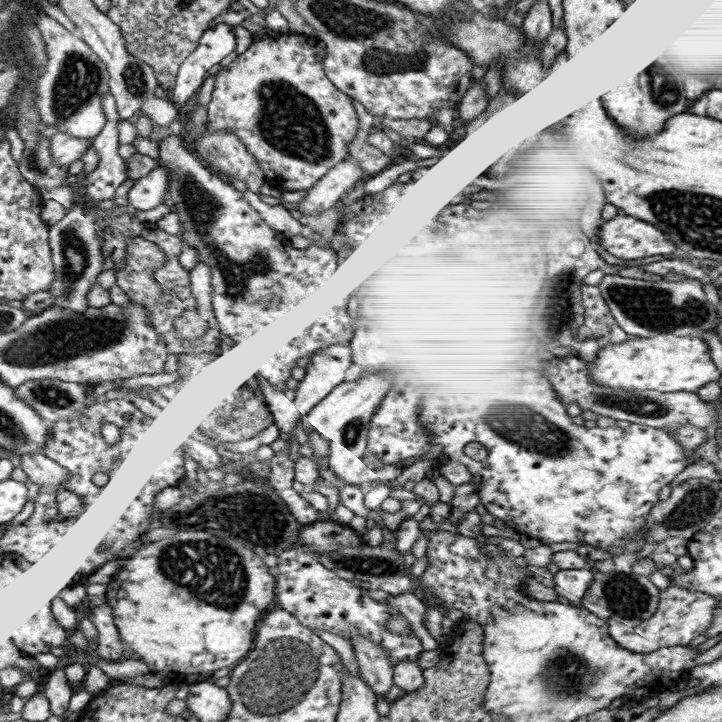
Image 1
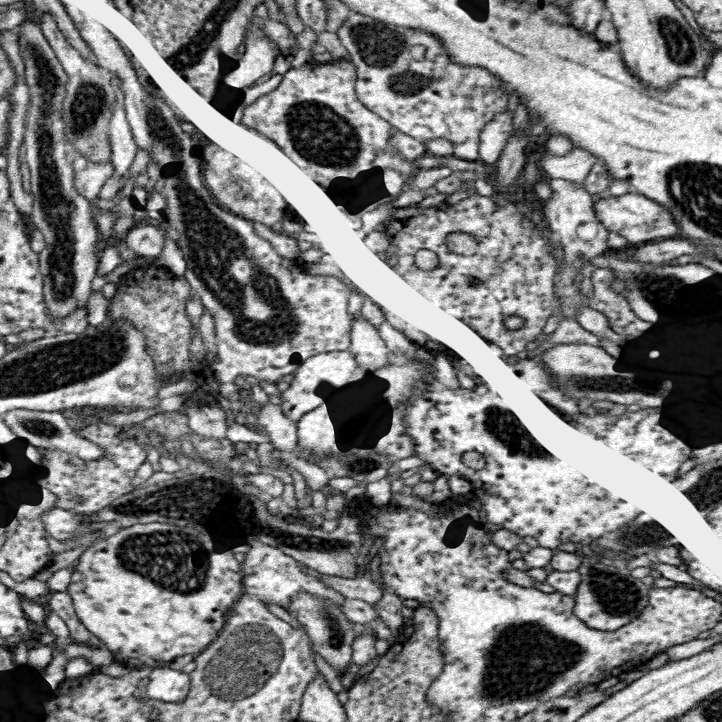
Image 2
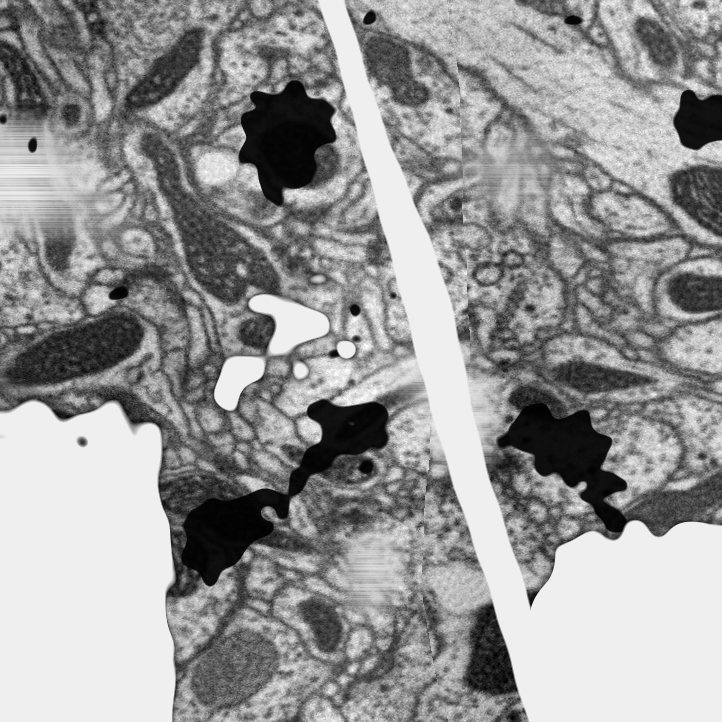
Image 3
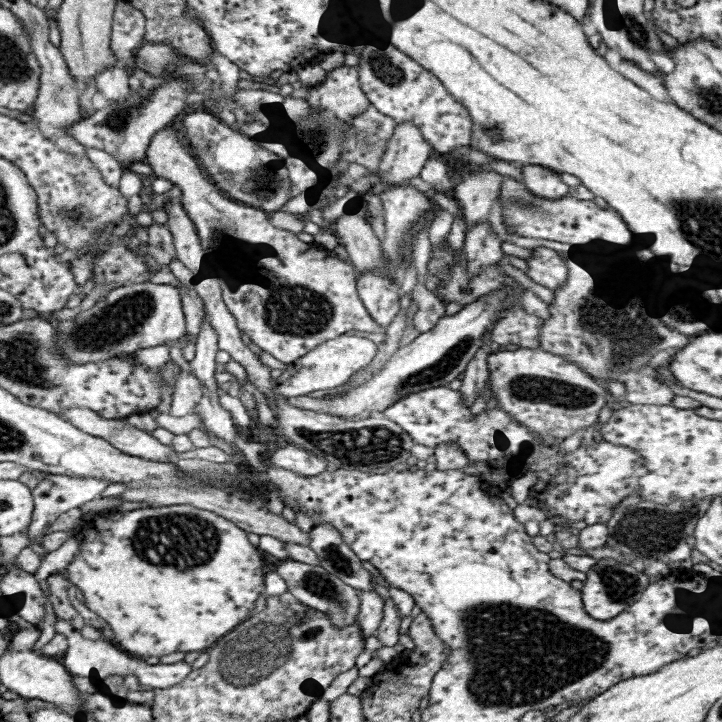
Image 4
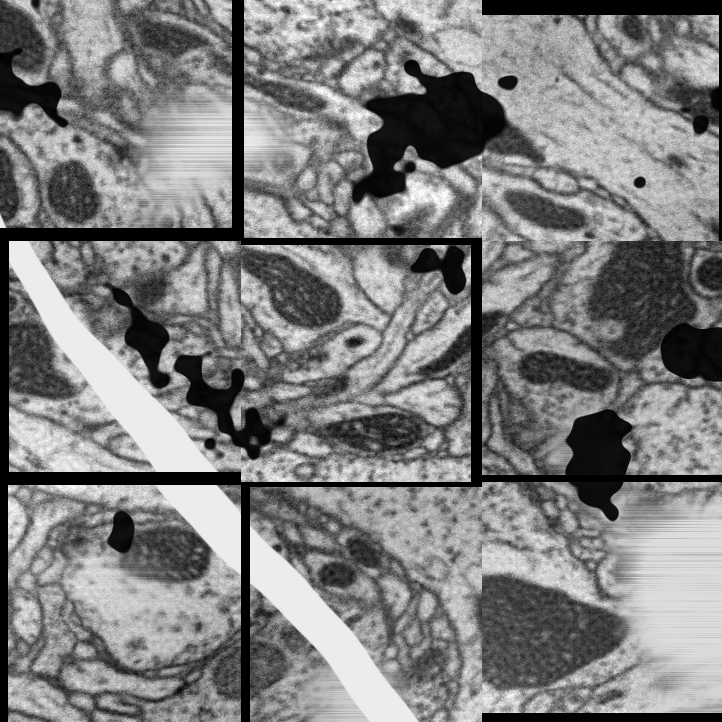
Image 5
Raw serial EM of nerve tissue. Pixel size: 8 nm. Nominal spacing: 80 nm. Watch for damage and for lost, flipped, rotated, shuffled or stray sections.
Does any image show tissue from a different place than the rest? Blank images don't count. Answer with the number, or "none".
none

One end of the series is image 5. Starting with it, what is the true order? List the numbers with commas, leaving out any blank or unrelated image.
5, 4, 3, 2, 1

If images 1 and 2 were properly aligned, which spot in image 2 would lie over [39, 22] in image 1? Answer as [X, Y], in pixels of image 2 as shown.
[52, 44]

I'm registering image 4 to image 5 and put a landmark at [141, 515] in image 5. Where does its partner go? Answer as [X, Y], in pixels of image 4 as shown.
[151, 499]

